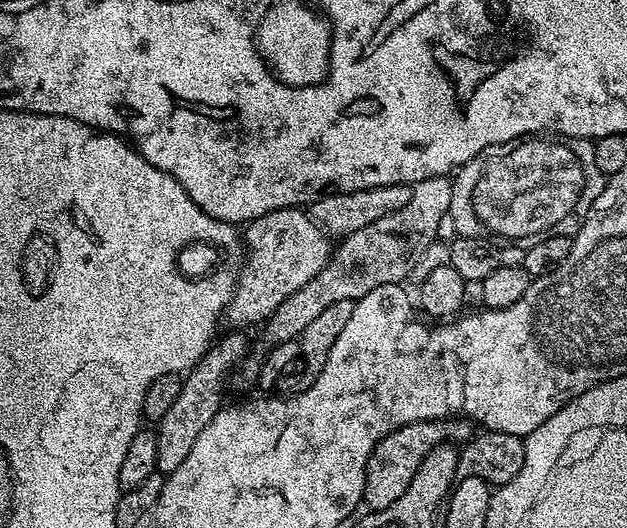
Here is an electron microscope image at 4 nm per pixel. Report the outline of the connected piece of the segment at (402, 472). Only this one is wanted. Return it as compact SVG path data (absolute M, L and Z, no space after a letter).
M443 420L440 422L413 422L407 426L401 426L399 430L393 430L388 436L384 436L372 448L372 456L368 456L368 468L364 480L364 492L362 501L371 511L383 510L400 500L412 484L412 476L416 476L416 468L437 446L443 444L465 444L472 437L471 423L466 420Z

